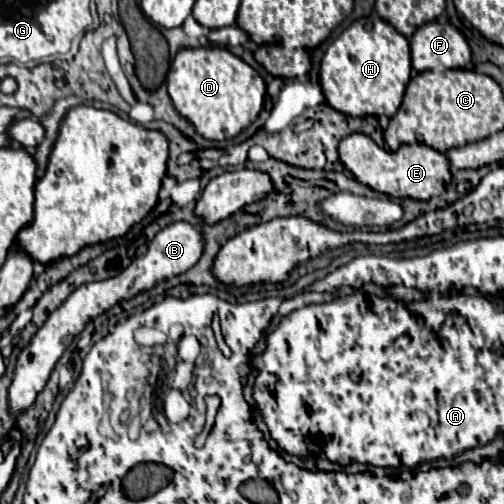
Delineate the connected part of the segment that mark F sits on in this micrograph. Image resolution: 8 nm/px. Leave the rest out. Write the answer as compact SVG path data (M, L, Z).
M430 21L410 37L412 67L416 71L460 69L470 63L470 47L464 35L450 23Z

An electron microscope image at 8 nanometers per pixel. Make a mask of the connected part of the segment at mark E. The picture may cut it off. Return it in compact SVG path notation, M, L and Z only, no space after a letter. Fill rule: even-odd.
M350 133L338 145L338 155L344 169L360 183L368 185L374 191L386 193L390 197L414 197L414 199L430 199L434 195L444 193L446 183L450 183L450 163L444 153L434 151L424 143L402 145L398 151L380 149L368 135Z

